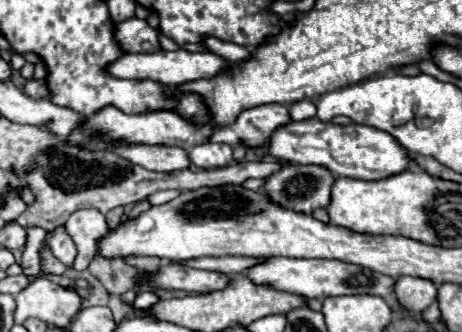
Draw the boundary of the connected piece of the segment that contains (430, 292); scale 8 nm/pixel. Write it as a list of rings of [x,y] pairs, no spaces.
[[[400,276],[394,282],[398,302],[414,314],[420,314],[436,300],[436,286],[430,280],[418,280],[414,276]]]

